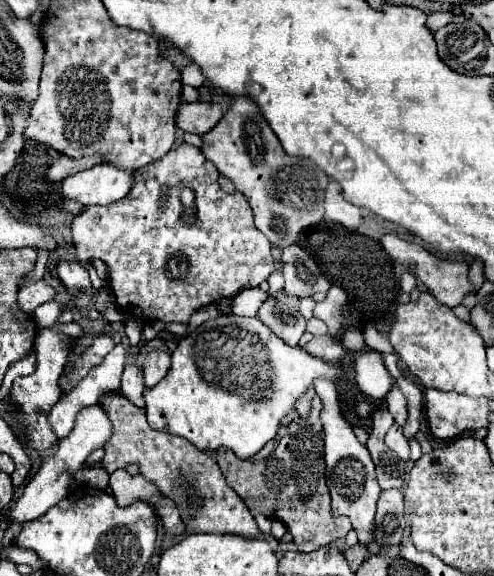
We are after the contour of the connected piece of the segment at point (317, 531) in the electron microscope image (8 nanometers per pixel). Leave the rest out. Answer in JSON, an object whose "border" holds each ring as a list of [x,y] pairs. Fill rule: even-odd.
{"border":[[[318,395],[312,397],[312,409],[306,419],[296,417],[288,423],[286,433],[280,437],[278,447],[264,461],[242,461],[230,449],[220,447],[216,461],[220,471],[238,497],[246,503],[250,513],[264,515],[268,519],[282,521],[294,537],[298,551],[310,553],[326,547],[352,529],[346,517],[334,519],[330,513],[330,495],[324,479],[324,431],[320,425],[322,401]]]}

